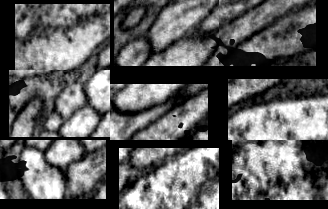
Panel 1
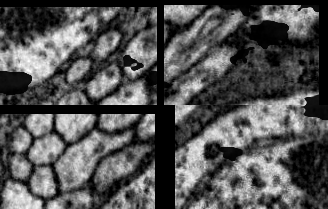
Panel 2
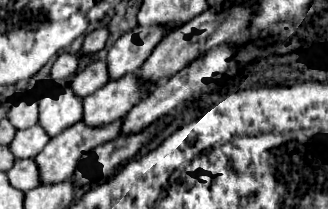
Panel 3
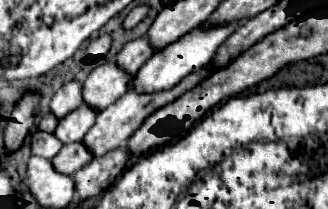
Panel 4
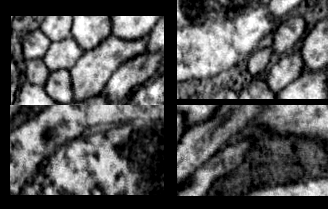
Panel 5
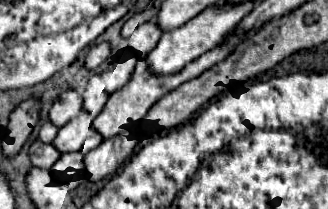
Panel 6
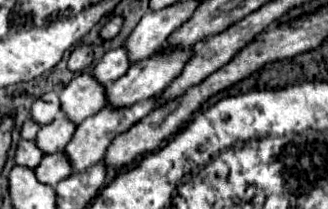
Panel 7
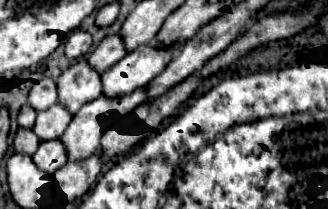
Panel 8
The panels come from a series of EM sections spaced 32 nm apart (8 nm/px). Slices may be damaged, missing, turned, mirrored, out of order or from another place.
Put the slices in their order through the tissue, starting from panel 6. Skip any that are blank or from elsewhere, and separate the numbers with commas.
6, 4, 1, 7, 8, 3, 2, 5

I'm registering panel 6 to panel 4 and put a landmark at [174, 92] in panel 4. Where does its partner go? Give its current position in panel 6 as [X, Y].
[179, 80]

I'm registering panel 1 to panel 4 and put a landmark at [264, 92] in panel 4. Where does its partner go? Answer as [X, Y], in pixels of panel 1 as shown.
[273, 100]

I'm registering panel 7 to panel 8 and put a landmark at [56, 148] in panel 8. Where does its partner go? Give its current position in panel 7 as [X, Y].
[54, 164]

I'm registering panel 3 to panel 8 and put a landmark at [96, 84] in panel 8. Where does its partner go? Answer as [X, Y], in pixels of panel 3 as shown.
[81, 105]

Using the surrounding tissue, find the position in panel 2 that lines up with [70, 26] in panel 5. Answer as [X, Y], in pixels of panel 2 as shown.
[51, 124]

